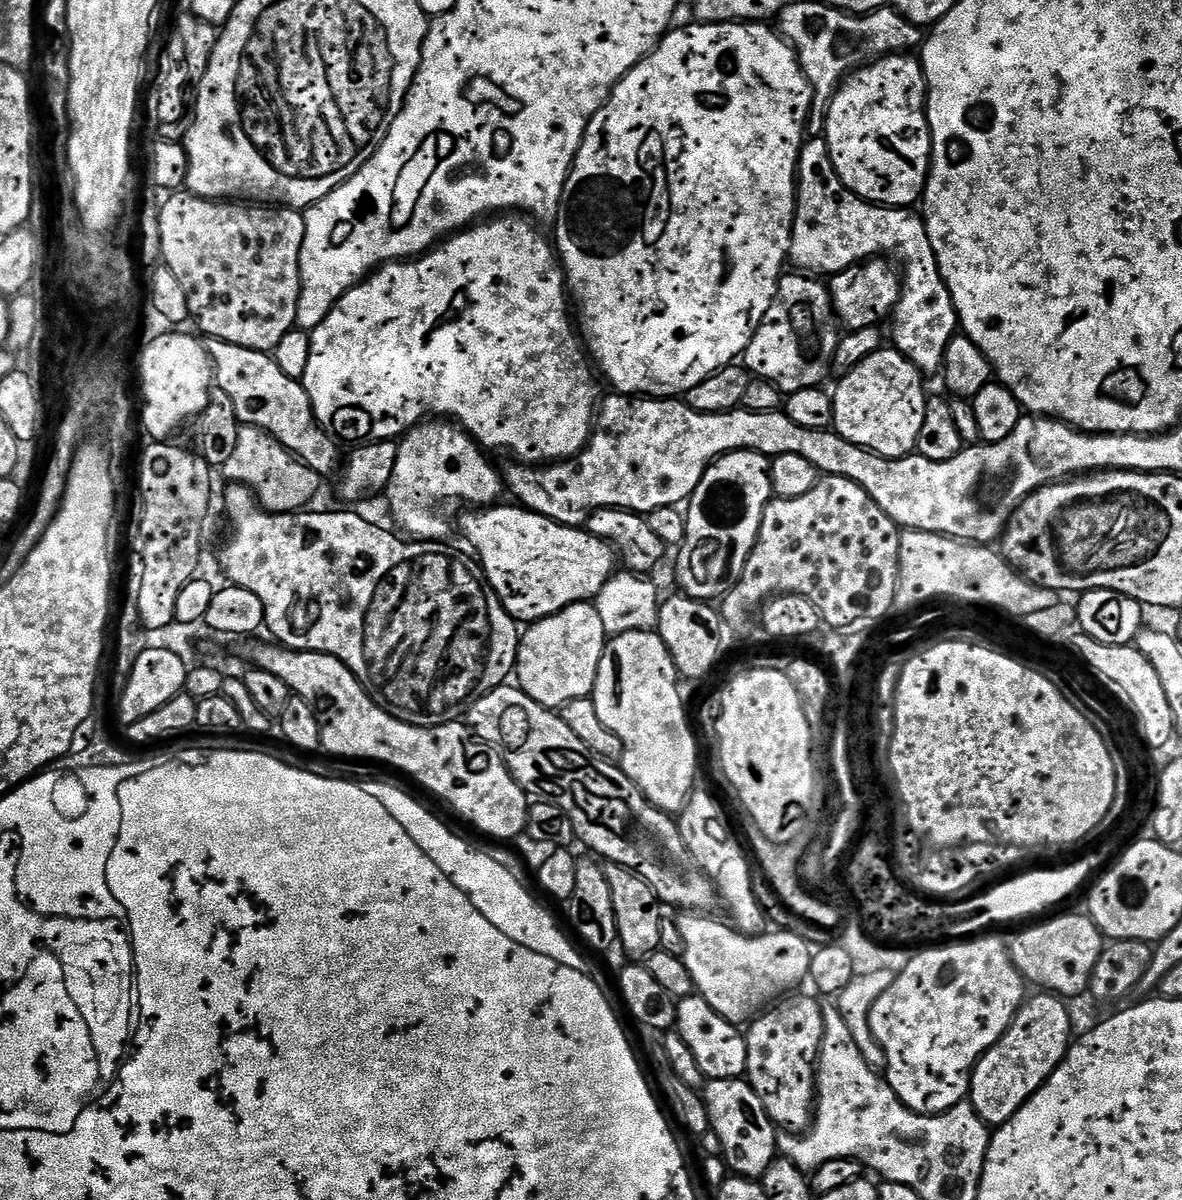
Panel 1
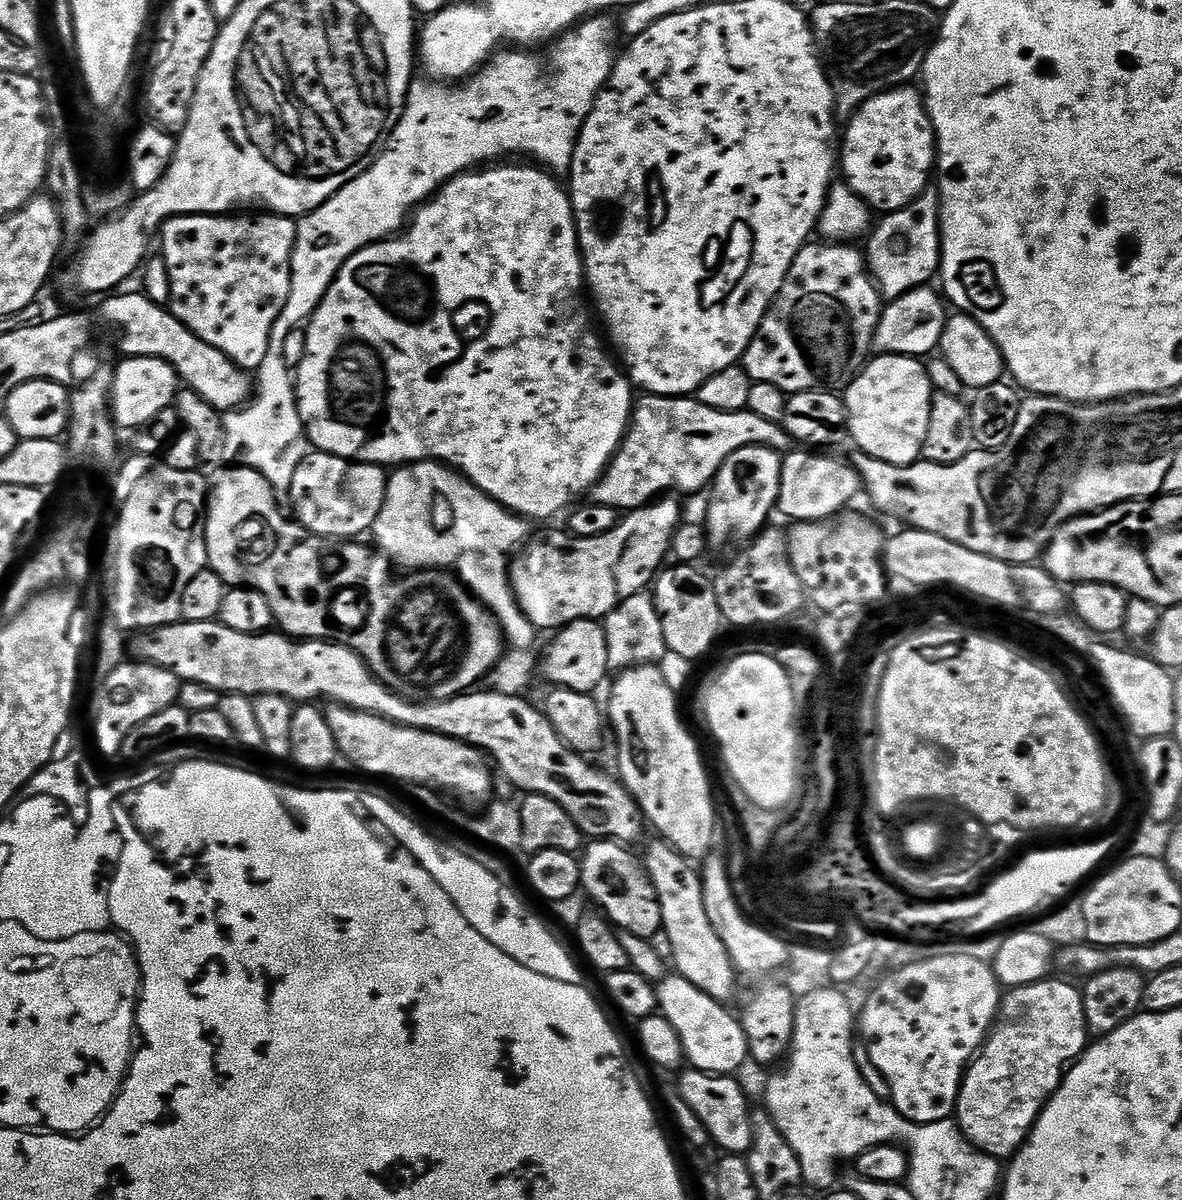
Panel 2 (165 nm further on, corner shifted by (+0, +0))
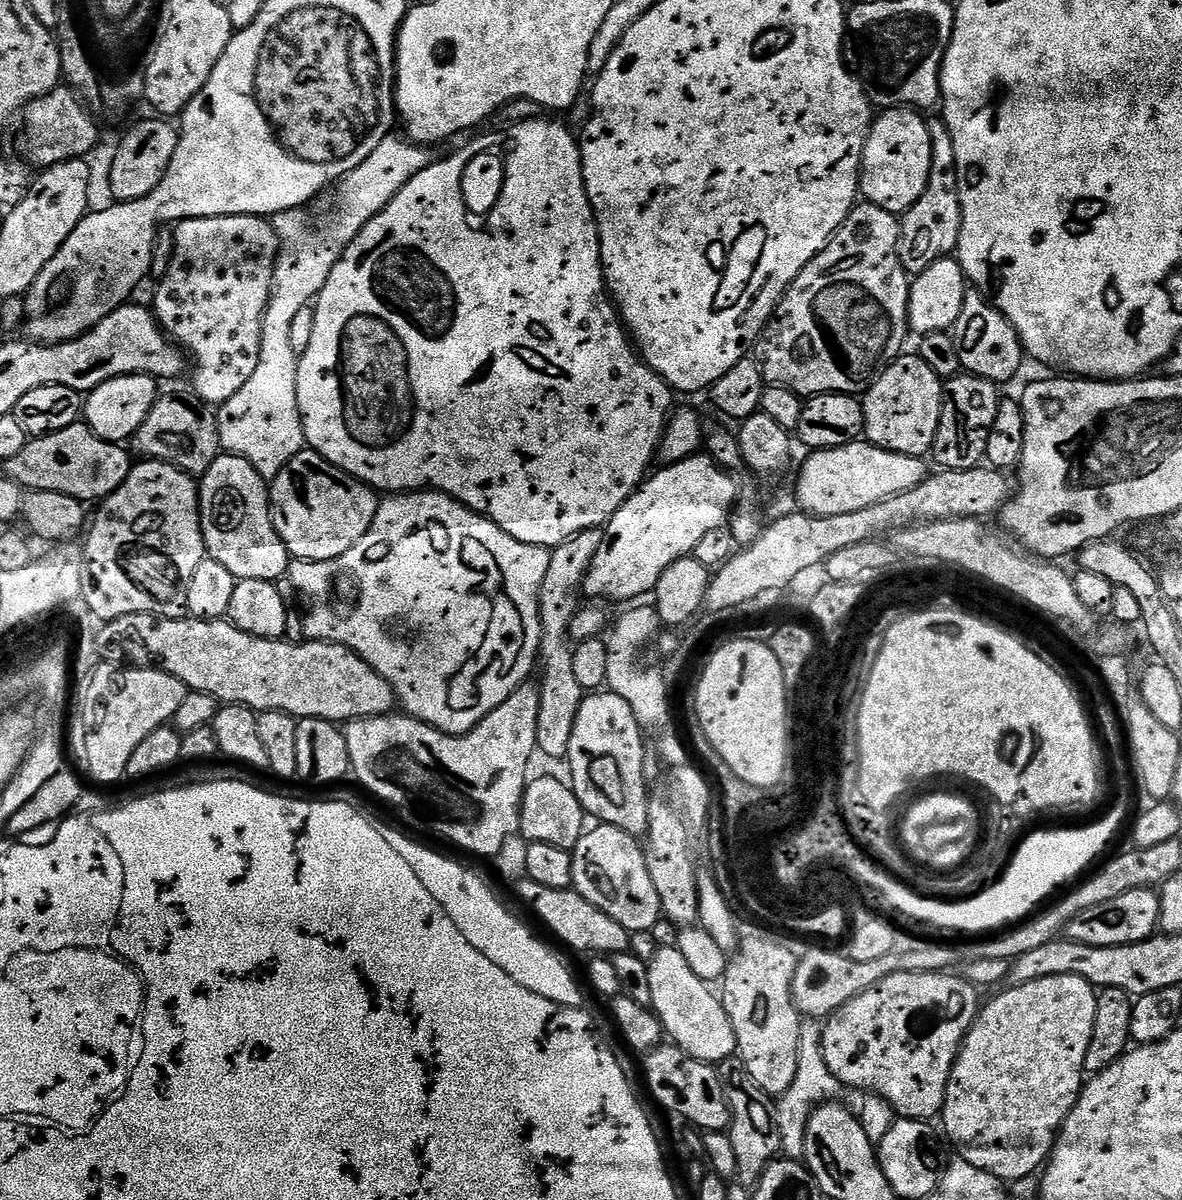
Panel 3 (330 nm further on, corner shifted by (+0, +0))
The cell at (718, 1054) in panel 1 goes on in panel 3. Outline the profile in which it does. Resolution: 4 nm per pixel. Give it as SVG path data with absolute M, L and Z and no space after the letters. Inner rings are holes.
M660 946L652 960L647 961L650 974L650 998L655 1012L665 1030L667 1039L696 1060L716 1066L736 1052L734 1030L724 1009L724 1001L711 992L709 985L682 958L679 947Z

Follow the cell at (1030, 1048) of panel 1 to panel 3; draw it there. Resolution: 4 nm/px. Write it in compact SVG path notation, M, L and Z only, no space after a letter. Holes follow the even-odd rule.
M1051 976L1050 978L1038 978L1038 982L1026 982L1017 988L1005 987L1001 996L996 996L988 1005L981 1007L976 1013L976 1020L972 1028L964 1035L964 1045L956 1056L952 1067L952 1073L948 1079L948 1089L944 1099L944 1132L952 1139L952 1144L957 1148L959 1159L970 1162L970 1166L978 1166L978 1170L986 1170L986 1174L994 1174L1005 1182L1011 1182L1018 1178L1035 1176L1048 1163L1048 1157L1052 1154L1052 1148L1056 1145L1056 1137L1060 1134L1060 1127L1066 1122L1070 1110L1076 1104L1080 1096L1080 1090L1086 1083L1084 1063L1086 1062L1086 1050L1090 1046L1090 1038L1094 1030L1094 1010L1096 1009L1097 989L1092 987L1081 976Z

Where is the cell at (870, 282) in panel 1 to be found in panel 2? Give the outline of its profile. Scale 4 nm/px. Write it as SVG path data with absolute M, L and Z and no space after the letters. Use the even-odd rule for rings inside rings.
M929 186L914 203L897 212L887 213L881 220L884 221L871 229L866 247L868 274L879 295L885 301L897 300L910 290L931 285L940 271L939 191Z

